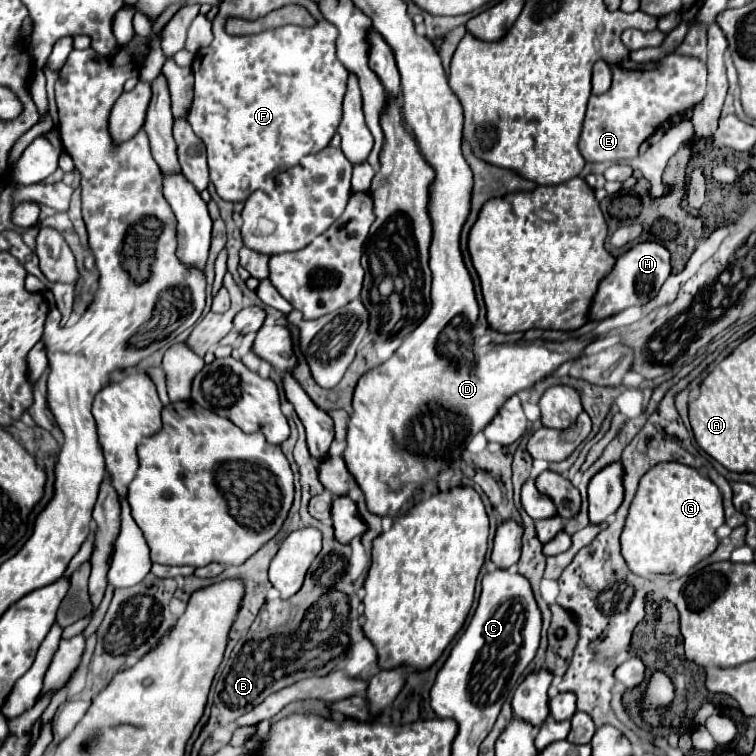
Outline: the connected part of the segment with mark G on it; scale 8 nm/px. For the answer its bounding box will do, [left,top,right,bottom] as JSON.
[620,462,724,580]

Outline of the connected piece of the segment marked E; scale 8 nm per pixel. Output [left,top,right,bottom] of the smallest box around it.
[580,54,707,162]

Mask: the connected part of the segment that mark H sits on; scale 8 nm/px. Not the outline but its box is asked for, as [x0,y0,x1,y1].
[590,242,670,320]

